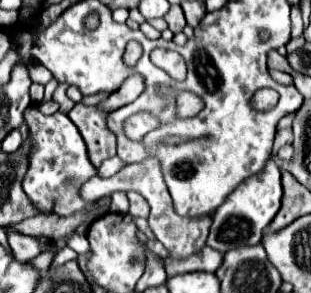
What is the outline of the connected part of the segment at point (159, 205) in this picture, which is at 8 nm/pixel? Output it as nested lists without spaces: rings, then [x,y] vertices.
[[[146,159],[142,163],[132,163],[128,167],[124,167],[122,171],[118,171],[114,177],[110,179],[102,179],[98,175],[94,175],[92,179],[88,179],[84,185],[82,185],[82,199],[84,201],[96,201],[100,197],[106,197],[106,195],[112,195],[114,191],[126,191],[126,189],[134,189],[138,191],[150,205],[150,217],[148,217],[148,223],[150,223],[150,229],[154,231],[156,239],[160,243],[164,243],[164,247],[170,251],[172,257],[188,257],[196,251],[200,251],[204,245],[206,245],[206,237],[208,237],[208,227],[212,225],[212,217],[206,215],[206,217],[180,217],[176,211],[174,211],[174,205],[172,205],[172,197],[168,193],[168,187],[162,179],[162,171],[160,171],[160,165],[154,161],[154,159]]]

